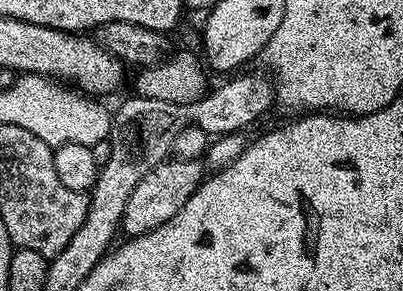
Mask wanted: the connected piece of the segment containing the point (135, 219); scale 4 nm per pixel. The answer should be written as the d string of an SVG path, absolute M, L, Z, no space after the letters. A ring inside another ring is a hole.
M176 156L171 160L173 162L160 160L149 165L142 180L138 180L134 192L130 192L130 200L126 200L124 205L122 230L123 233L126 232L125 235L145 234L166 224L166 220L170 220L170 216L174 216L178 212L178 208L182 208L182 204L186 204L186 200L190 200L190 196L204 181L206 166L203 161L192 156Z

